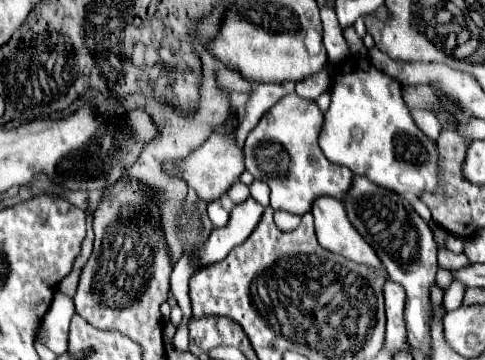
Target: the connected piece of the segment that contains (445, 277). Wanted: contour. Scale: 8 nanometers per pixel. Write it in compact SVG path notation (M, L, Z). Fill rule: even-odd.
M439 267L436 274L436 281L437 287L439 287L441 291L447 291L447 287L453 282L453 271Z

